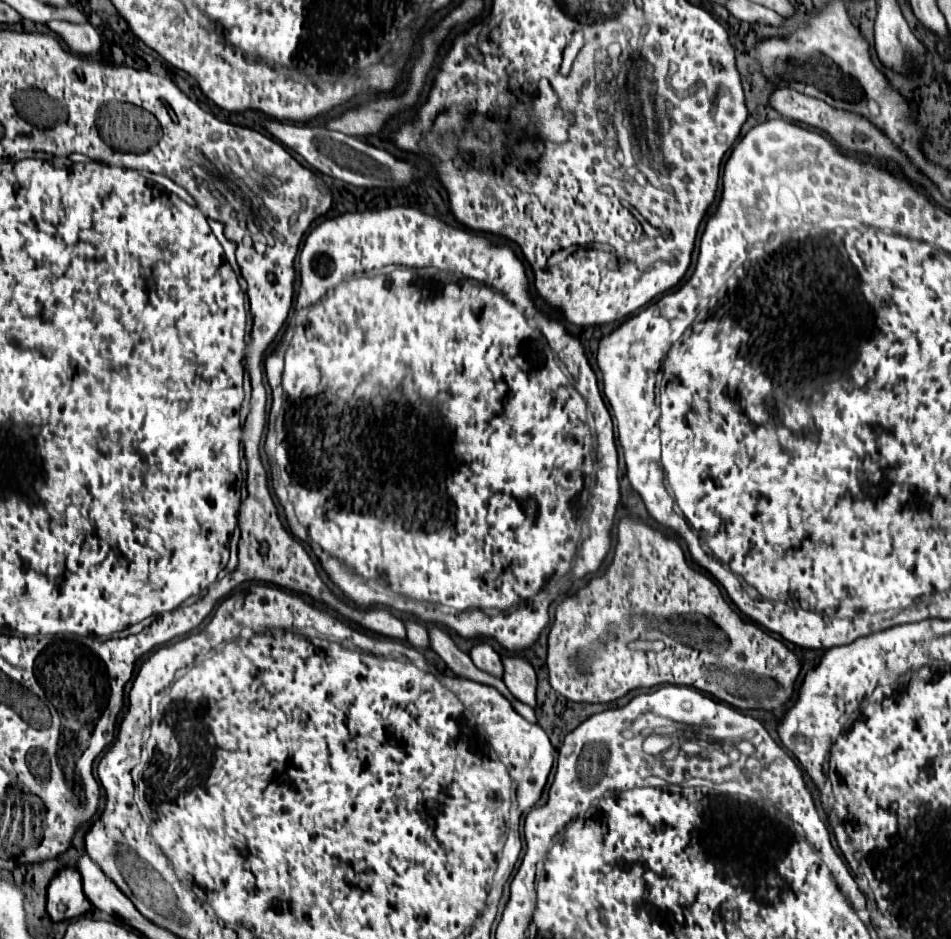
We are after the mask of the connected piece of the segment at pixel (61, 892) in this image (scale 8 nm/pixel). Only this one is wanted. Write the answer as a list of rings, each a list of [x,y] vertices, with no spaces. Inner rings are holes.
[[[63,868],[55,874],[47,892],[47,912],[53,920],[75,918],[85,914],[91,908],[91,902],[83,894],[81,876],[75,868]],[[59,904],[65,906],[65,912],[59,910]]]

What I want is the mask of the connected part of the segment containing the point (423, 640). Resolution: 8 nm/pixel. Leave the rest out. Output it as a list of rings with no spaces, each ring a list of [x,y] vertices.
[[[405,620],[405,630],[407,630],[407,642],[415,648],[427,648],[429,638],[427,638],[427,628],[425,624],[417,620]]]

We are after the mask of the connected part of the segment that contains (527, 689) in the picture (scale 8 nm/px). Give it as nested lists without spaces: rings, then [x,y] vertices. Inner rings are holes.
[[[501,656],[503,660],[503,682],[513,692],[513,696],[529,706],[535,706],[535,688],[537,678],[533,666],[525,658],[511,658]]]

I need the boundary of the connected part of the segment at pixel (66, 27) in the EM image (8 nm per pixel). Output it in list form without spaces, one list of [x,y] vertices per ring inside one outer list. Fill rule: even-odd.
[[[51,20],[47,26],[59,34],[73,52],[77,54],[95,54],[101,48],[101,38],[97,30],[89,22],[81,24],[71,24],[71,22],[61,22],[61,20]]]

